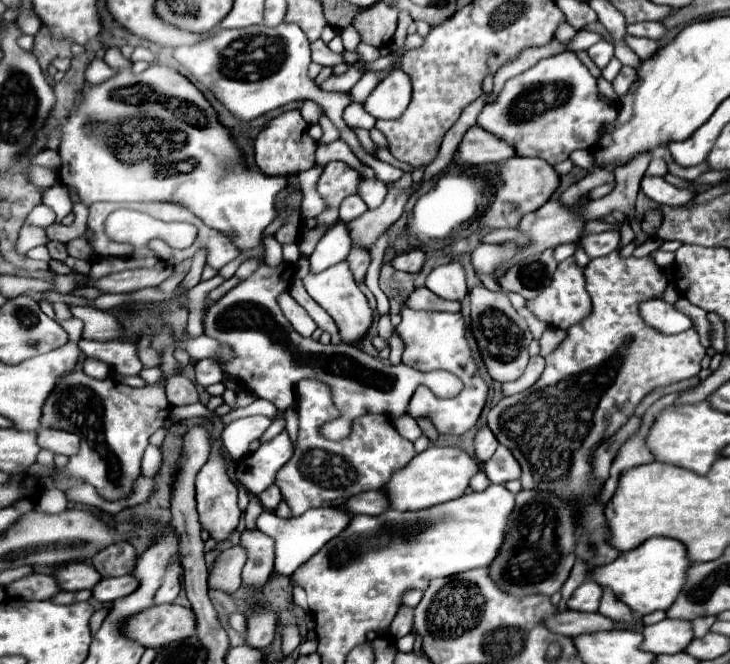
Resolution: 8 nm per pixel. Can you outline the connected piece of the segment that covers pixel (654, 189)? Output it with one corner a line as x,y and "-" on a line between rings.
643,177
641,189
645,195
661,205
685,205
689,199
693,199
691,191
681,191
667,183
663,177

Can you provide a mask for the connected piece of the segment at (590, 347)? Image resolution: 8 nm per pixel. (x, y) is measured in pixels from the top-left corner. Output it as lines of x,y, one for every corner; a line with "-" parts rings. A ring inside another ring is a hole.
623,225
621,247
605,257
591,259
585,267
587,293
593,301
593,311
585,321
567,331
567,339
547,357
547,367
539,381
523,393
503,397
489,411
489,429
501,445
513,451
513,457
521,465
523,489
553,491
567,501
577,501
583,495
585,481
589,479
589,461
595,445
611,437
627,421
627,417
633,415
637,403
651,389
693,377
701,371
705,347
693,327
679,335
665,335
643,321
639,305
649,299
659,299
665,293
667,277
651,257
621,257
621,249
633,237
631,227

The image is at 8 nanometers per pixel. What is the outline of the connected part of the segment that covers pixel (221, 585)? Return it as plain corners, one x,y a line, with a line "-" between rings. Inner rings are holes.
231,547
215,559
215,565
209,573
209,587
221,589
225,593
233,593
241,585
241,569
245,565
245,549
243,547

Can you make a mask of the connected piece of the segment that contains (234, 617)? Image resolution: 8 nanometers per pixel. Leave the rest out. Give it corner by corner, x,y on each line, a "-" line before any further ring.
240,612
232,613
229,616
229,624
233,629
242,634
243,636
247,630
247,621
244,615

